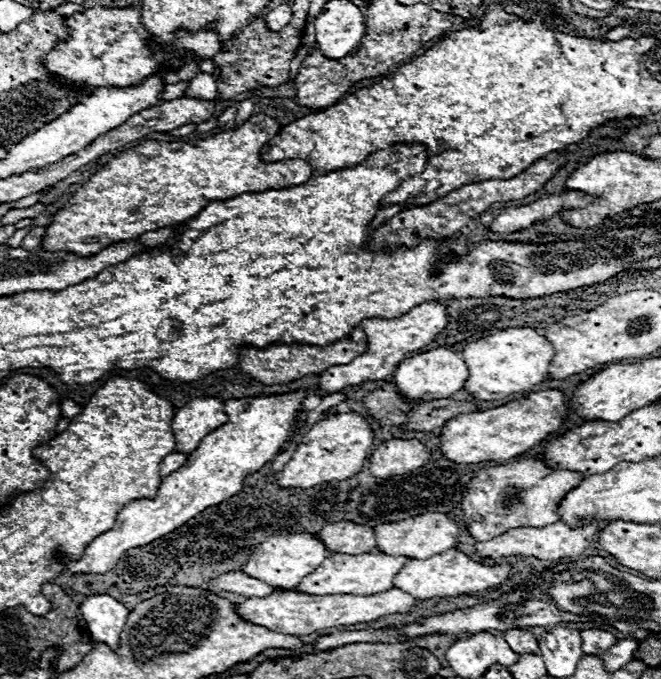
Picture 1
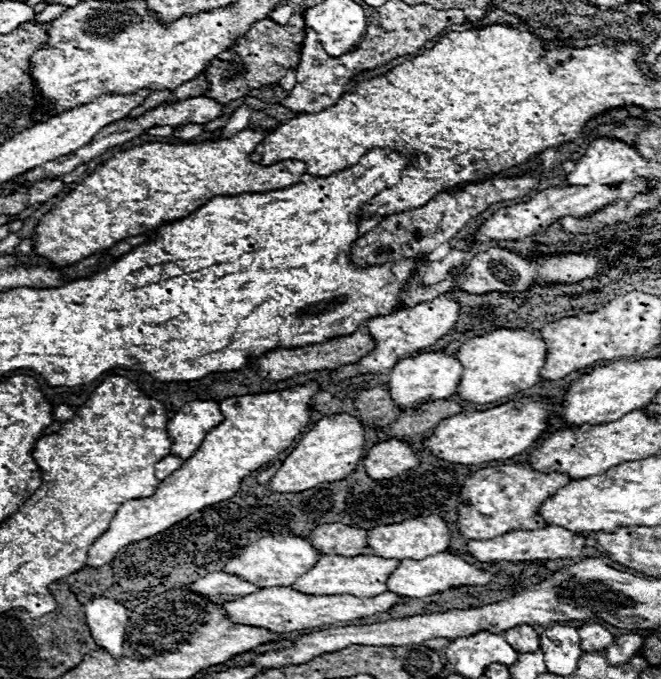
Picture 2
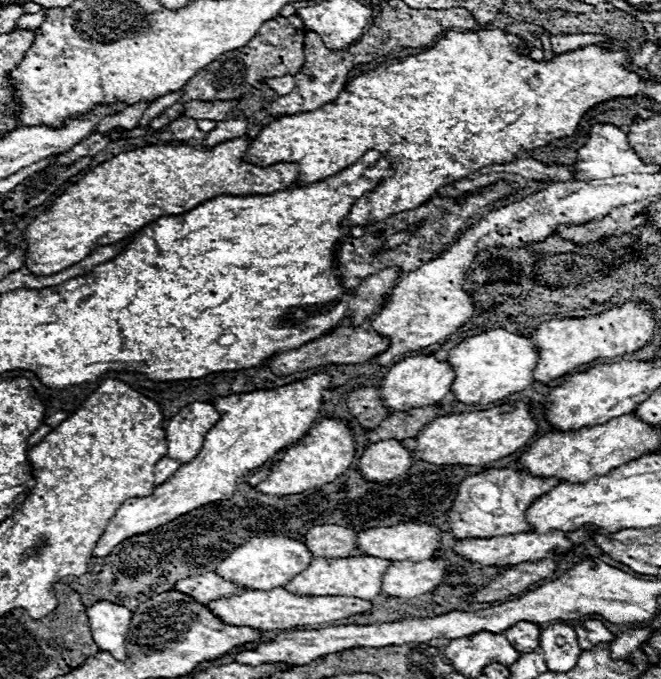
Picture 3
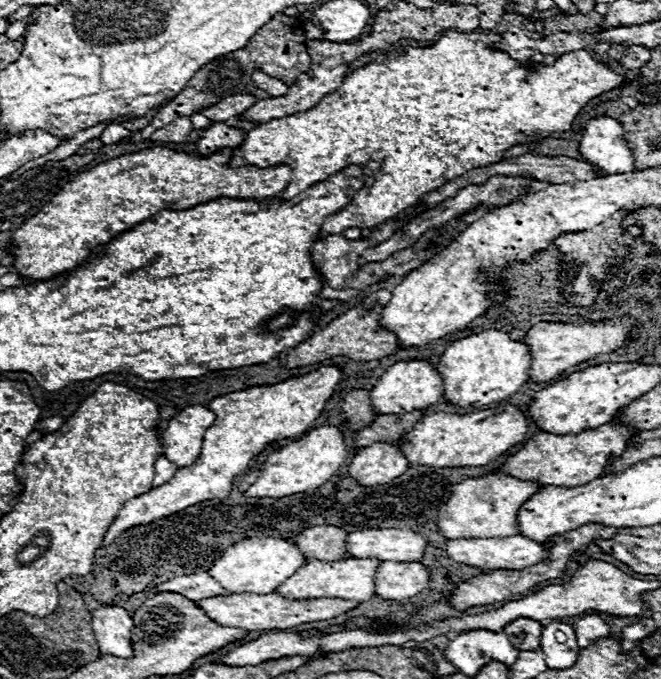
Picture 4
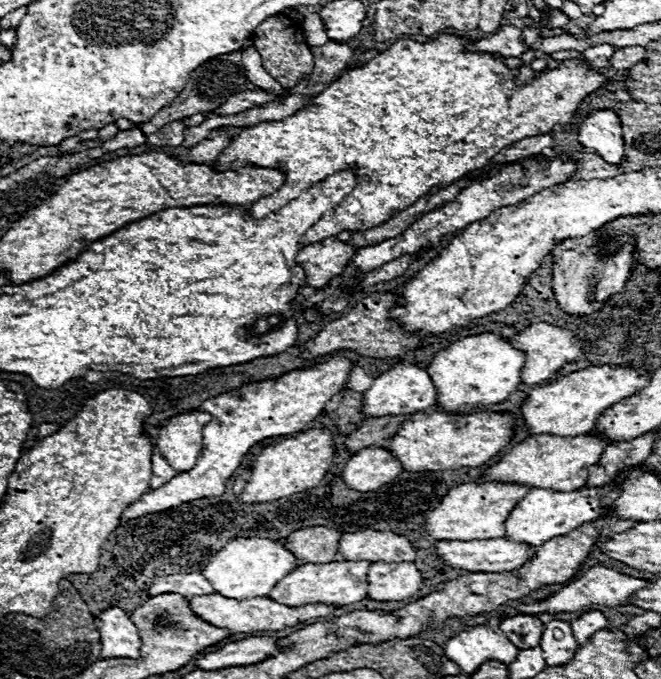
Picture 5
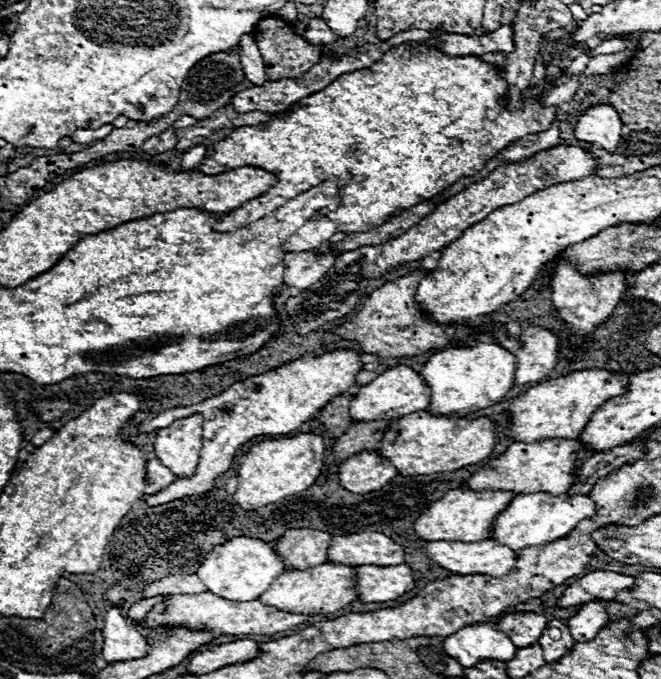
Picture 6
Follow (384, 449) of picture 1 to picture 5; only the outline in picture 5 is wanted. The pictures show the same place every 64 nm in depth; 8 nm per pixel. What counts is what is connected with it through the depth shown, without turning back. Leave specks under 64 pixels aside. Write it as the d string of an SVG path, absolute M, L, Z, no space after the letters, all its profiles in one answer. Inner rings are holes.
M372 446L350 456L350 460L344 464L342 478L350 488L370 492L382 488L402 472L404 470L400 468L398 460L388 450Z

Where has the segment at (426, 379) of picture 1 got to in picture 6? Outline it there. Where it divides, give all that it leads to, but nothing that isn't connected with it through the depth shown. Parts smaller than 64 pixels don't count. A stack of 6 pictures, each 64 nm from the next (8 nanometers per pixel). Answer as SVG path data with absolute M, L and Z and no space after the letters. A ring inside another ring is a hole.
M394 366L386 372L382 372L378 378L374 378L370 384L356 390L348 414L356 422L372 422L372 420L392 420L402 418L406 414L426 410L430 402L430 388L424 384L418 372L414 372L408 366Z

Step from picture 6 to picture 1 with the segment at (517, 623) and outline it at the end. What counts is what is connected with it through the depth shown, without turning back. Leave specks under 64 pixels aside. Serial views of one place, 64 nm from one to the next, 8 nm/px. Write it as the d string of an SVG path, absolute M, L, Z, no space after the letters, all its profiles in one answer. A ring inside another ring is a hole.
M514 628L506 632L506 640L510 644L510 648L516 654L524 654L524 652L538 652L538 640L536 636L526 630L526 628Z

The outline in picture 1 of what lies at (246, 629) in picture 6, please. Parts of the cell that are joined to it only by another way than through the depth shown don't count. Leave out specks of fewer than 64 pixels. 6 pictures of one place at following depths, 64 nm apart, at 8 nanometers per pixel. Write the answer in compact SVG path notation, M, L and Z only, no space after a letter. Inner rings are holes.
M392 588L388 592L380 592L376 596L310 596L310 594L296 594L288 590L274 590L264 598L248 598L242 604L236 604L236 612L252 624L264 626L274 632L292 634L292 636L306 636L312 632L320 632L326 628L336 626L350 626L358 622L372 622L380 616L406 612L416 606L416 598Z

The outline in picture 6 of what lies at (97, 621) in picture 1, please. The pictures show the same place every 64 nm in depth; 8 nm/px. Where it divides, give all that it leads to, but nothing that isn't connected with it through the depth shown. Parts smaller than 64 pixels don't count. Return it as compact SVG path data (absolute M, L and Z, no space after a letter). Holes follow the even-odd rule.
M110 608L104 618L104 660L106 662L124 662L124 660L138 660L146 656L148 642L140 632L134 630L130 622L120 614L118 608Z

